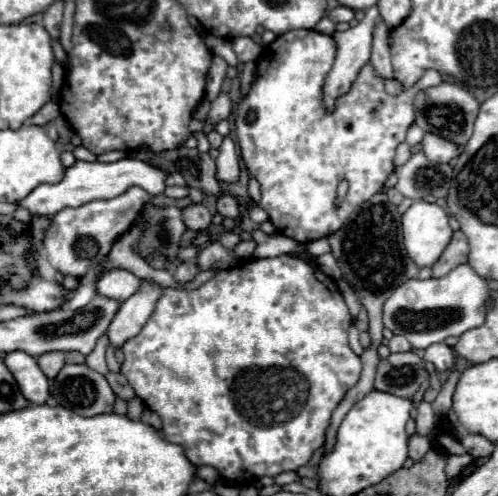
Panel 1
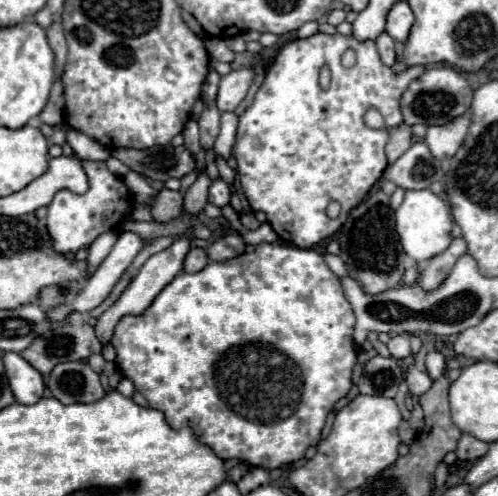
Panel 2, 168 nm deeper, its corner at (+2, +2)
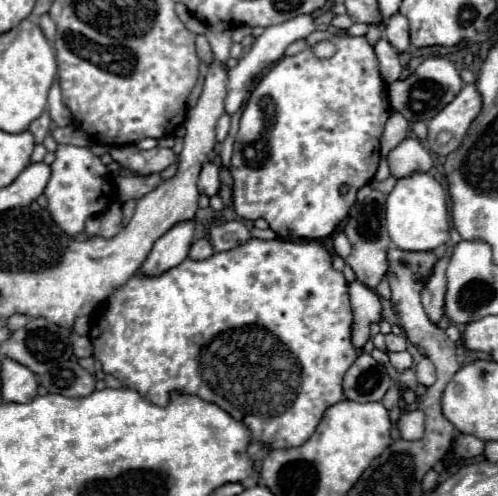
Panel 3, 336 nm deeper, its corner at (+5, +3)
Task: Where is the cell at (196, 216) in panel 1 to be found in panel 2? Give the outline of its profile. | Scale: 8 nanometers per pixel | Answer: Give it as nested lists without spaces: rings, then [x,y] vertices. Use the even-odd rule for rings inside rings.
[[[161,188],[157,192],[157,196],[151,200],[151,214],[157,220],[167,222],[167,220],[171,220],[171,218],[181,214],[181,206],[183,206],[181,192],[173,192],[173,190]]]

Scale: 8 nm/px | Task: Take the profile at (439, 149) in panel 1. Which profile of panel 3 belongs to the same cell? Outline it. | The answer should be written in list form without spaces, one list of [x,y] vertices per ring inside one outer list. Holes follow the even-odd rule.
[[[464,85],[462,93],[428,121],[428,147],[436,155],[452,153],[466,135],[470,123],[482,109],[482,99],[478,97],[476,85]]]

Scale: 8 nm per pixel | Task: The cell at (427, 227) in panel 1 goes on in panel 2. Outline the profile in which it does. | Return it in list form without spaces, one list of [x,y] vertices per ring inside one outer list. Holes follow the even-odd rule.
[[[407,190],[403,204],[395,210],[395,228],[401,238],[401,246],[407,256],[411,256],[415,262],[429,260],[443,250],[449,248],[449,242],[453,240],[451,236],[451,208],[449,204],[435,192],[431,190]]]

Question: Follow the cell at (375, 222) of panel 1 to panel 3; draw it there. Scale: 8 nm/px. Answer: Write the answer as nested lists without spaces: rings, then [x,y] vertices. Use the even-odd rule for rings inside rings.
[[[372,189],[370,195],[358,205],[358,213],[348,219],[344,233],[352,245],[350,255],[346,257],[346,265],[350,265],[356,273],[356,279],[370,287],[376,289],[376,285],[386,277],[388,273],[388,257],[386,251],[390,247],[390,235],[386,231],[386,195],[380,193],[378,189]]]

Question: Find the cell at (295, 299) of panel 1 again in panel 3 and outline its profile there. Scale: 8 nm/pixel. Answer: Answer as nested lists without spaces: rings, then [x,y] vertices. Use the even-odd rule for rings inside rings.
[[[250,239],[248,243],[234,247],[230,251],[214,253],[206,261],[184,259],[178,267],[158,277],[142,277],[140,273],[136,273],[100,309],[100,313],[92,323],[90,341],[94,345],[94,357],[98,357],[98,361],[102,363],[102,369],[114,375],[116,379],[120,379],[128,389],[138,391],[146,401],[162,407],[162,405],[168,405],[172,391],[178,391],[184,395],[196,395],[204,401],[210,401],[222,407],[228,415],[232,415],[236,421],[244,423],[250,429],[254,443],[262,441],[268,445],[266,447],[268,451],[274,451],[274,449],[292,449],[292,447],[304,445],[314,433],[314,429],[318,427],[318,421],[322,419],[324,411],[344,397],[344,391],[342,391],[344,373],[358,357],[356,349],[350,343],[350,335],[352,335],[352,309],[348,301],[348,281],[340,271],[332,267],[332,257],[322,243]]]

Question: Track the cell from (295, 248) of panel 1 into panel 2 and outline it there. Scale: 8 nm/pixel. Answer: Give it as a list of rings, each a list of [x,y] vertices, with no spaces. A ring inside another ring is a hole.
[[[123,232],[119,236],[117,244],[113,246],[111,254],[101,262],[101,266],[95,270],[95,274],[87,280],[85,288],[73,300],[45,312],[49,322],[59,322],[73,310],[87,314],[91,308],[99,306],[109,296],[115,282],[121,278],[121,274],[127,270],[127,266],[133,262],[133,258],[137,256],[137,252],[141,248],[143,248],[143,242],[139,240],[137,234]]]

